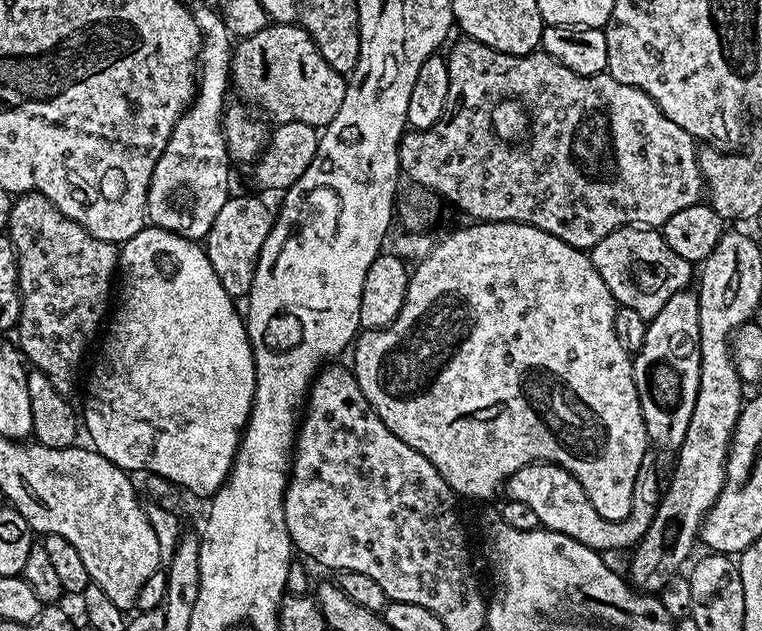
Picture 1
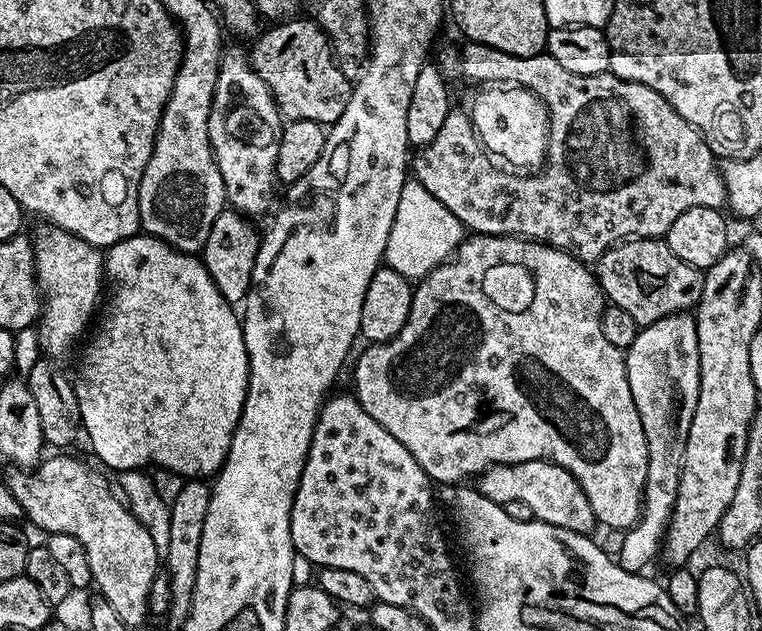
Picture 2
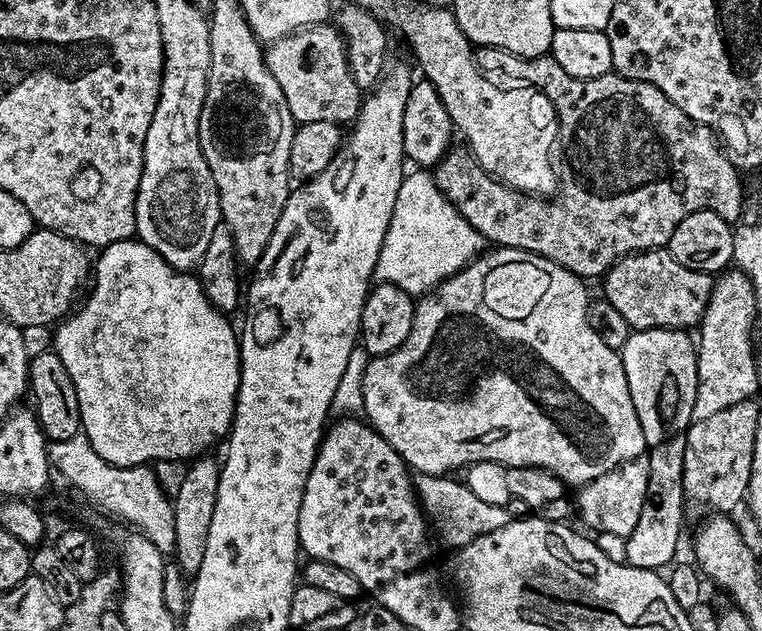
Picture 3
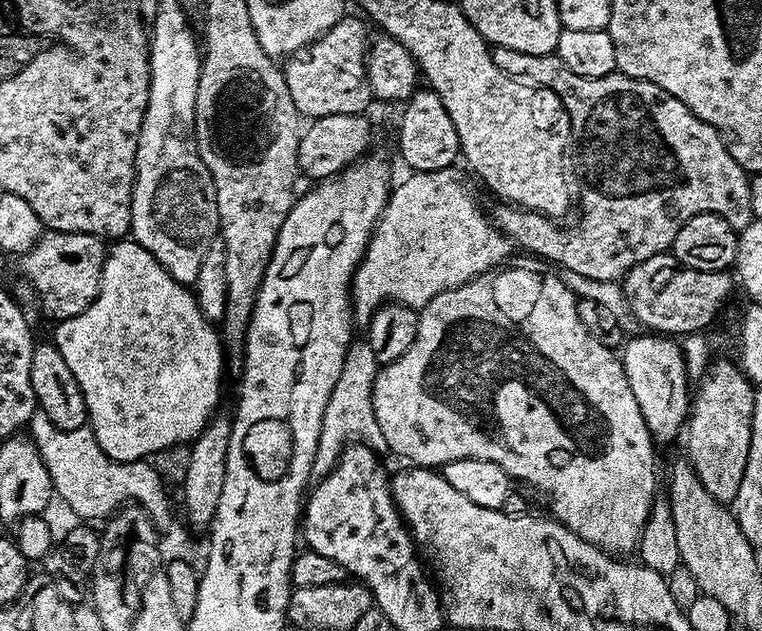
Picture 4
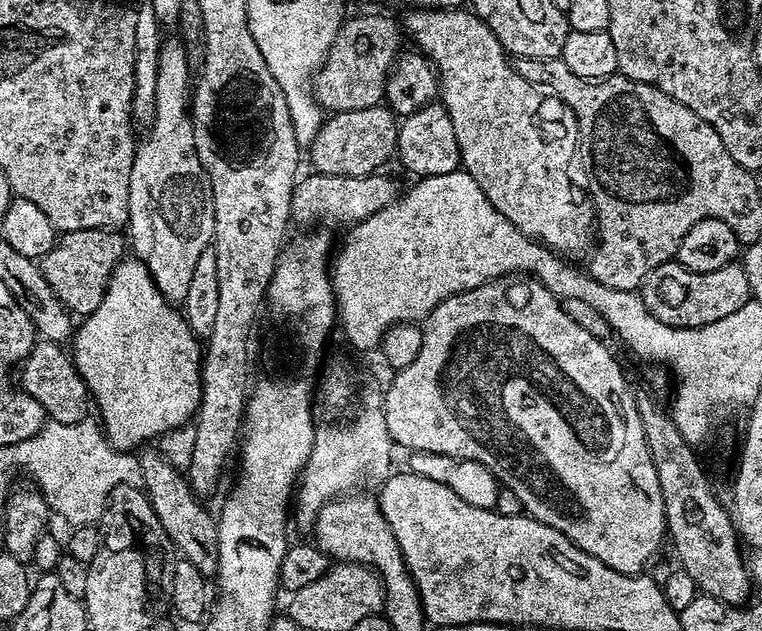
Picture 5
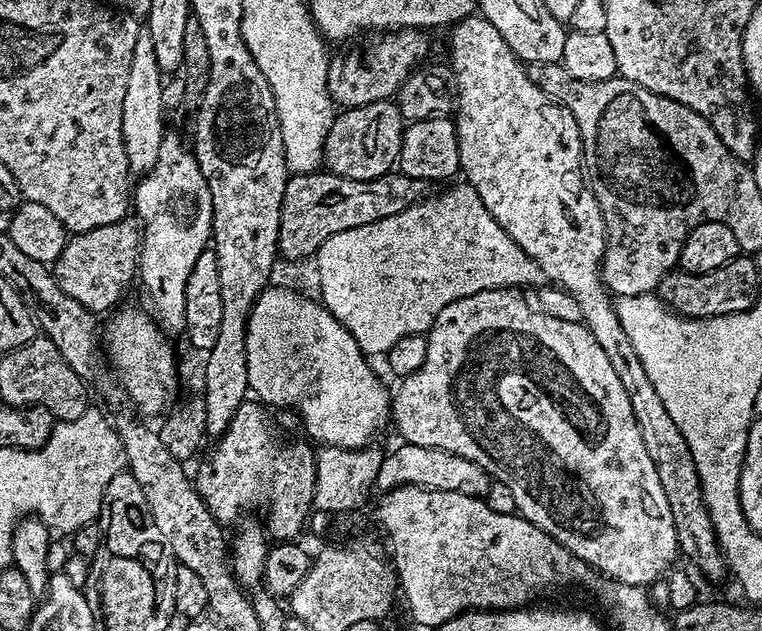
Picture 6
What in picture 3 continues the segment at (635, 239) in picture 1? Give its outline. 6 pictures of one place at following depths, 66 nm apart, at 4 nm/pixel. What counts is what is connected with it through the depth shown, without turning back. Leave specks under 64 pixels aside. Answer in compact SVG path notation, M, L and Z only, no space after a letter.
M649 248L620 257L603 277L603 299L625 318L632 330L641 328L678 328L692 330L704 317L714 283L707 272L690 270L674 262L664 248Z

